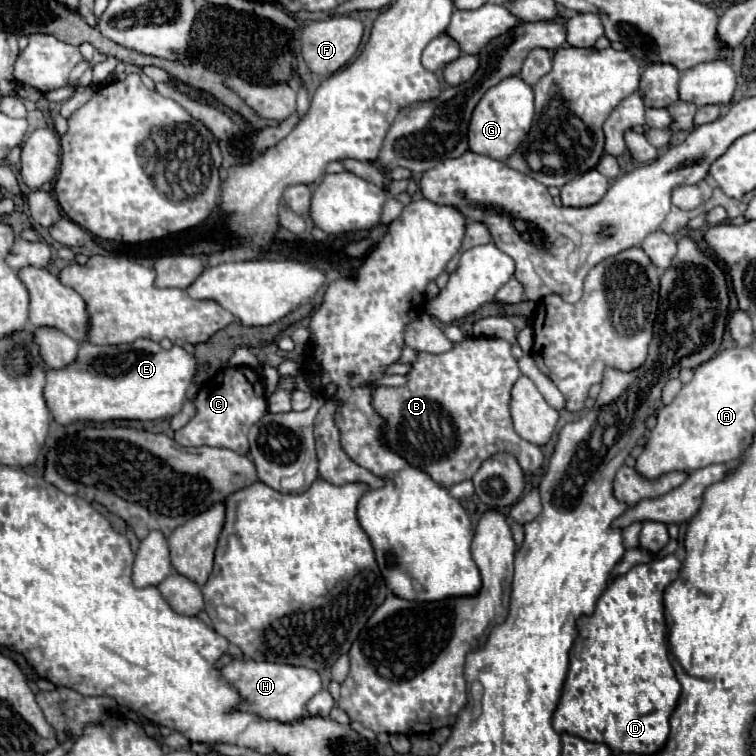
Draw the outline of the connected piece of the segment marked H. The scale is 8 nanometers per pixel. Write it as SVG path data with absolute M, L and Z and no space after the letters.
M230 661L222 669L222 679L240 695L236 711L256 715L264 721L292 723L304 715L304 707L312 695L322 689L320 675L316 671L304 671L304 667L288 667L278 663L256 661Z

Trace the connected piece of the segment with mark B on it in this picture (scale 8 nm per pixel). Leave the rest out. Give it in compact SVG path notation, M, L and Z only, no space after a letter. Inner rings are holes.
M466 337L462 343L456 343L452 351L442 355L420 353L412 363L408 383L404 387L378 387L372 399L372 405L386 419L386 439L388 445L408 459L408 463L426 471L434 481L444 487L452 487L464 479L472 479L478 467L492 457L494 453L506 451L518 457L520 467L526 475L532 475L544 463L544 453L540 445L524 441L512 427L508 401L512 383L520 377L516 359L510 353L510 343L504 339L486 339L486 337Z

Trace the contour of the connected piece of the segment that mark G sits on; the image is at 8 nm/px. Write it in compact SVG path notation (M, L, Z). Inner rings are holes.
M508 77L488 89L476 105L468 125L468 149L478 155L488 155L496 161L506 161L530 131L534 117L534 95L532 87L520 77Z

